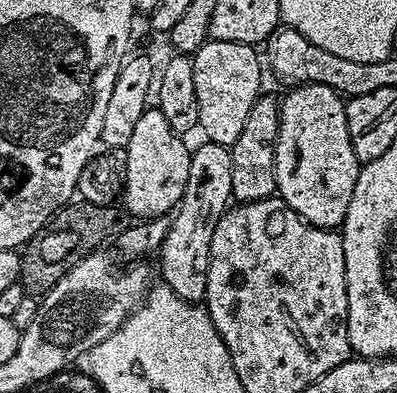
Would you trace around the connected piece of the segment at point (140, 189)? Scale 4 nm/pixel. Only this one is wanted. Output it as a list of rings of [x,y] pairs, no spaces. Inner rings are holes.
[[[149,109],[142,113],[130,145],[126,148],[126,181],[122,206],[129,216],[137,220],[153,219],[159,215],[175,212],[182,193],[186,189],[186,177],[190,177],[192,151],[176,136],[177,128],[159,109]]]

